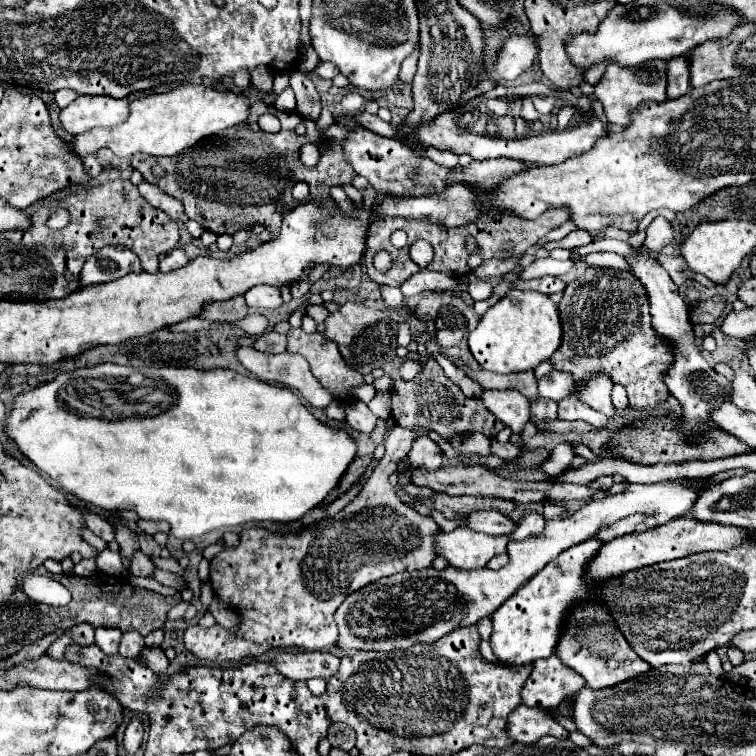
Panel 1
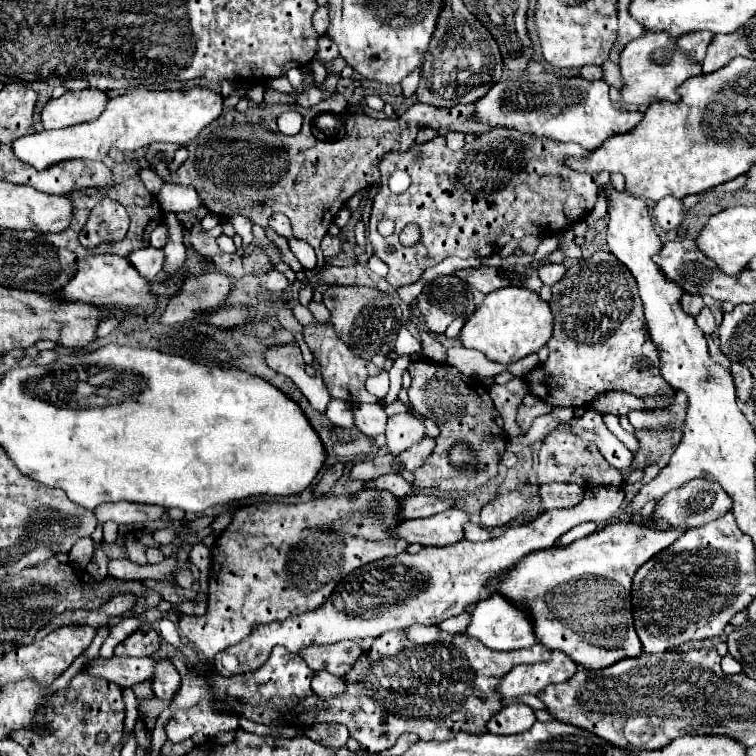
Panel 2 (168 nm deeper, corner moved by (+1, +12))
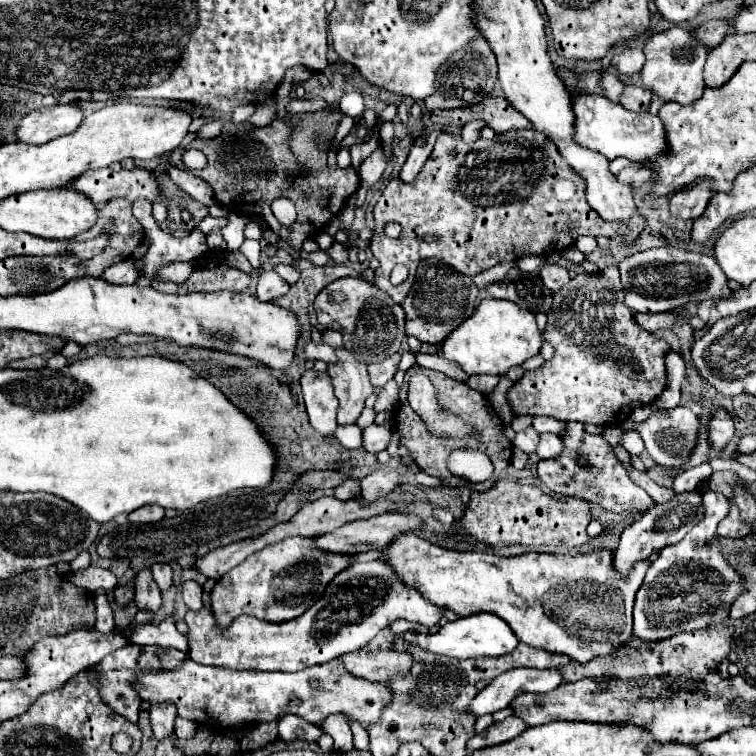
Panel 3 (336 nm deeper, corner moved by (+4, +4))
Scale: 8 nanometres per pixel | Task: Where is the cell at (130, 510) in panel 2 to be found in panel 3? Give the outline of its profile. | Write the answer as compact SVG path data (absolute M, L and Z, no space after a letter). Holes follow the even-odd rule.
M147 504L147 506L141 506L137 512L131 512L129 514L129 522L133 524L153 524L157 520L163 518L163 508L157 506L157 504Z

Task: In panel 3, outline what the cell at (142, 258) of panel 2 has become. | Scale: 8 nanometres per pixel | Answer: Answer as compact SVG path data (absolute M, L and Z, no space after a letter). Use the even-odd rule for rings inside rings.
M133 258L121 260L103 272L103 278L113 284L135 284L141 276L143 276L143 270L139 268L137 260L133 260Z

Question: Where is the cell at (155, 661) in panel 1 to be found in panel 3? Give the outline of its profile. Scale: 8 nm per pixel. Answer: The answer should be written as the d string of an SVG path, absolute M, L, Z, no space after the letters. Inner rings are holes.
M153 704L151 706L149 720L151 720L151 728L157 740L173 734L175 716L177 716L177 708L173 708L173 704Z

